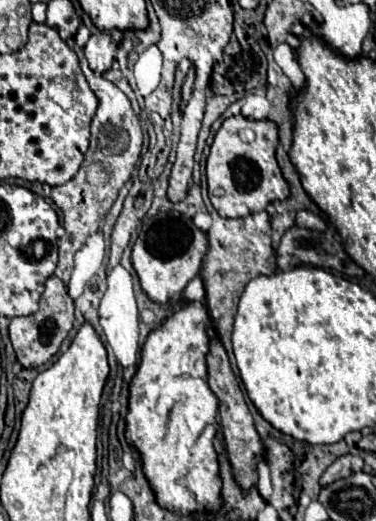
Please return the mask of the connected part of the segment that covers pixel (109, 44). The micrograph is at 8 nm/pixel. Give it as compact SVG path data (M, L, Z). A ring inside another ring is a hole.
M109 33L91 35L87 45L85 45L85 57L89 61L89 67L95 73L105 73L107 69L111 69L115 49L117 49L117 45L115 45L115 41L111 39Z

